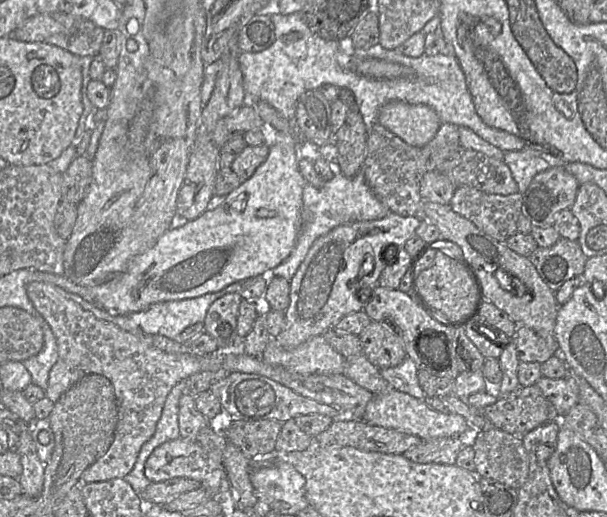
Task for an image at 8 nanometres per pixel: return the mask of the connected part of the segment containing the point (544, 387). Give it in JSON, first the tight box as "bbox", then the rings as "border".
{"bbox":[535,376,579,416],"border":[[[542,376],[535,385],[560,416],[565,416],[579,402],[578,387],[570,378],[551,379]]]}

